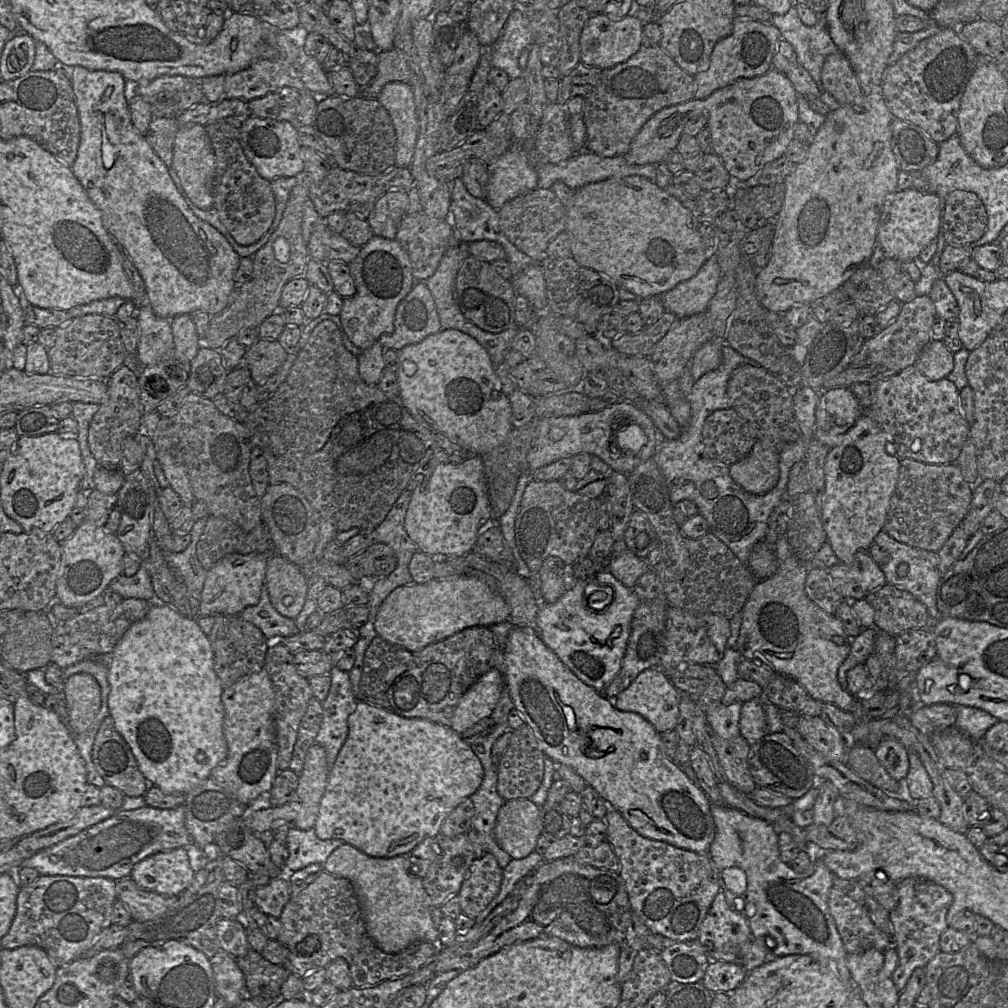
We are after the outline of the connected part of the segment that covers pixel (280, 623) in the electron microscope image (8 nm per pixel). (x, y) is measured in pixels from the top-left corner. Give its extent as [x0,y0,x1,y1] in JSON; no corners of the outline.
[239,586,297,637]

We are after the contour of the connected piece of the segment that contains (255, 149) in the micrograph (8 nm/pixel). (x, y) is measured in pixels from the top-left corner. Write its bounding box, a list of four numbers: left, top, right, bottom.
[239,116,305,182]

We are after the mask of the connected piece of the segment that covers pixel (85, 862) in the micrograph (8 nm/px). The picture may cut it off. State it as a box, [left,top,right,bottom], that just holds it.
[22,798,191,881]

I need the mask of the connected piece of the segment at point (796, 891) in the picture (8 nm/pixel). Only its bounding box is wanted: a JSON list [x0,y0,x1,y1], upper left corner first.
[707,804,853,982]

